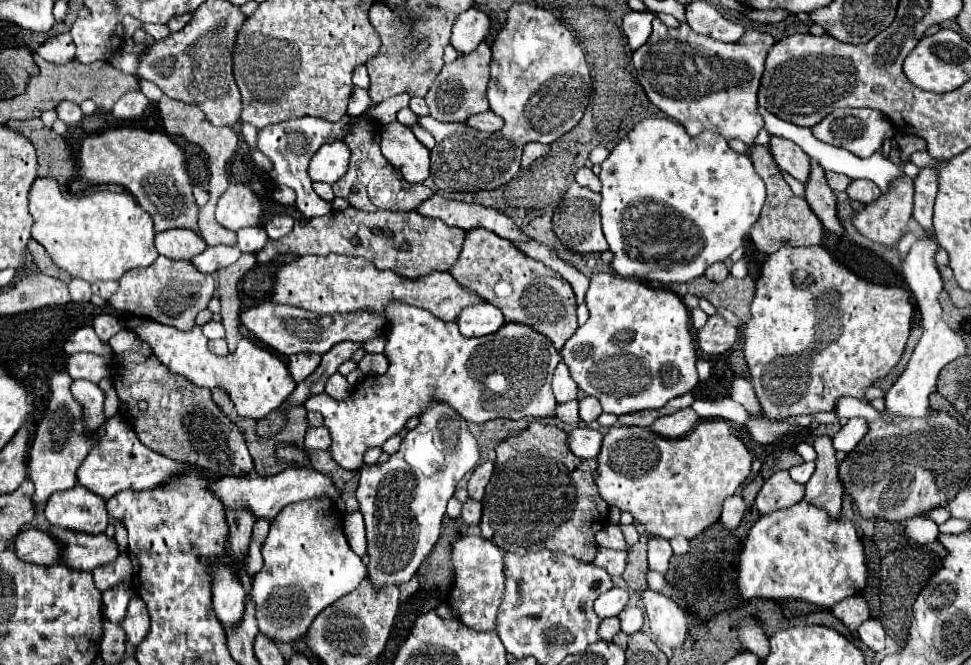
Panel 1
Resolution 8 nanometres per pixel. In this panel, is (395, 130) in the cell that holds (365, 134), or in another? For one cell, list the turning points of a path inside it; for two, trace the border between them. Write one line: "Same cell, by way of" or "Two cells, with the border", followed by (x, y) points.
Two cells, with the border (380, 127), (381, 152), (388, 160), (388, 163), (394, 169), (397, 169), (408, 183), (423, 183)

